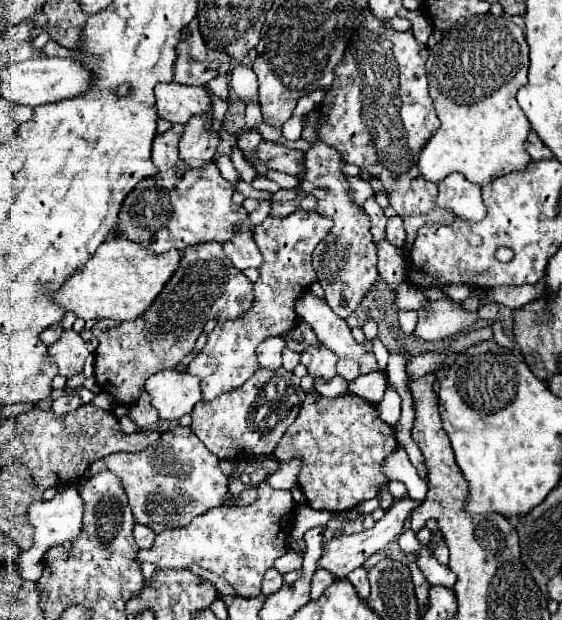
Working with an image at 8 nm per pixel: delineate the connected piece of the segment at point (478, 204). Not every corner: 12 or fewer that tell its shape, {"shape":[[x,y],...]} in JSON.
{"shape":[[460,173],[438,183],[436,205],[480,221],[486,215],[480,185]]}

